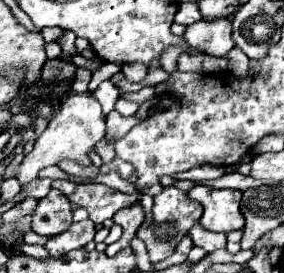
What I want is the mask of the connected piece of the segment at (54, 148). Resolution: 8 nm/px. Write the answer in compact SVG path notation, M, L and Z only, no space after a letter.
M91 93L69 95L61 103L61 109L57 111L57 115L49 121L47 129L37 137L33 151L29 155L25 155L21 167L17 169L19 183L21 185L31 183L43 167L57 165L61 159L75 159L81 165L91 165L89 151L95 147L97 141L103 139L103 135L105 135L105 115L101 111L99 101Z

